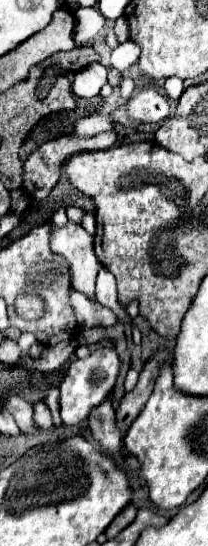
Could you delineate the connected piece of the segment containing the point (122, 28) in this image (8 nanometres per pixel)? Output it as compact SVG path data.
M121 16L116 19L116 24L114 24L114 32L116 38L118 38L118 42L123 43L130 38L130 32L128 28L128 22L126 22L126 18Z

